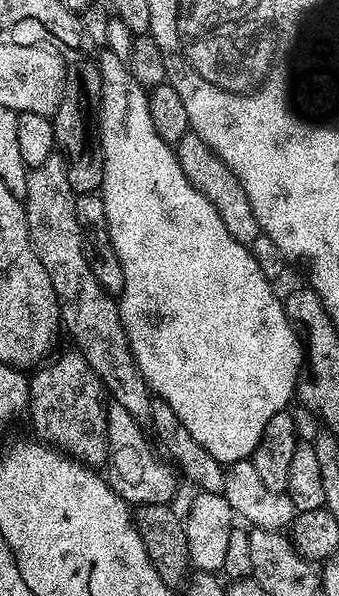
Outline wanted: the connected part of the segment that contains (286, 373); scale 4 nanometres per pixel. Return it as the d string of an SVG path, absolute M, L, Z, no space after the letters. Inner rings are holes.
M101 51L100 56L100 149L104 155L104 177L100 183L98 193L104 201L104 213L106 214L106 226L108 227L108 241L112 244L114 254L118 262L122 262L122 278L124 285L118 297L122 326L126 330L126 338L130 342L130 350L134 354L134 362L142 374L142 378L155 399L165 402L178 414L182 426L190 430L194 442L205 450L210 450L214 458L222 465L230 465L239 460L247 460L252 451L258 446L262 438L262 430L266 430L266 422L274 418L274 414L285 411L288 403L294 400L298 392L298 381L302 376L302 365L306 360L306 352L302 347L301 337L291 320L288 319L281 297L276 297L273 281L262 274L258 262L254 262L251 247L234 238L230 230L226 230L226 222L214 210L206 197L186 178L182 172L182 166L176 157L176 149L162 138L158 138L158 130L154 130L154 121L150 119L150 106L148 105L148 92L129 70L126 61L118 58L110 51Z

